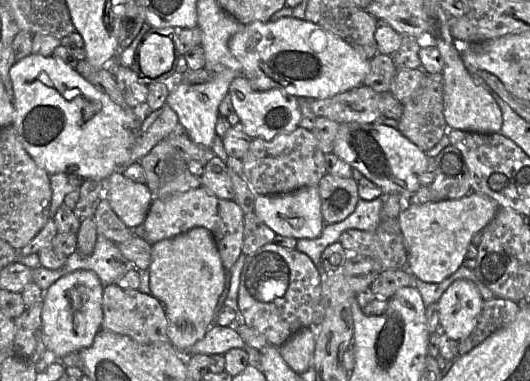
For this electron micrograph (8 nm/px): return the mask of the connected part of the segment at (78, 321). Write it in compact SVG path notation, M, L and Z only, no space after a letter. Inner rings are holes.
M76 270L60 277L43 295L42 340L55 360L90 347L103 322L103 291L98 276L91 270Z

